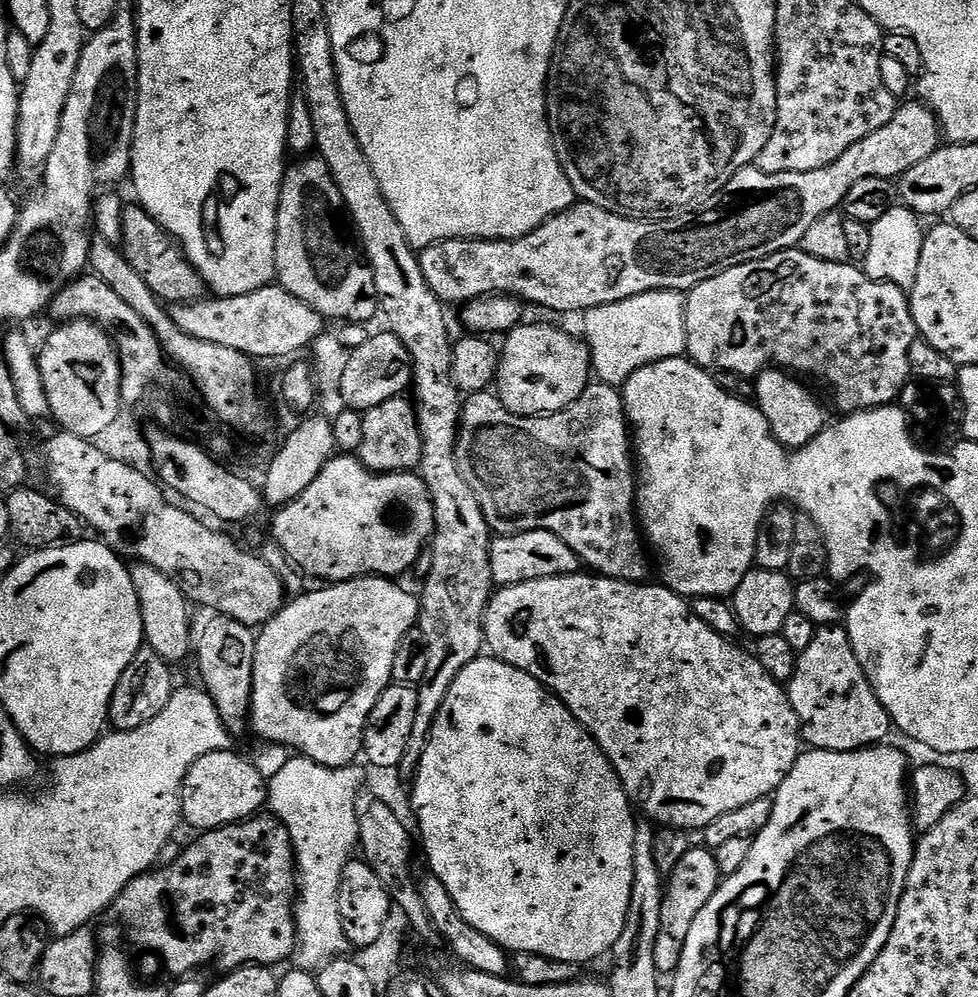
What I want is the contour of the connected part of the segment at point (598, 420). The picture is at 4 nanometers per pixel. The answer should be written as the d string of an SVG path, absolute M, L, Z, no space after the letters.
M589 383L570 406L542 416L516 416L506 410L499 395L491 391L471 393L460 409L456 461L462 478L470 482L470 490L474 490L478 498L478 506L482 506L488 527L496 536L513 536L526 530L550 530L550 534L558 534L587 567L589 564L593 573L629 582L649 579L648 560L644 557L645 541L638 531L638 476L634 471L634 448L630 443L630 425L619 387Z

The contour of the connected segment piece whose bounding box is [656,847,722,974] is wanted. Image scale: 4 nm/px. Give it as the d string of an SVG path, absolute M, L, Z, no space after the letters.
M689 847L686 858L682 858L682 862L678 862L676 869L667 877L662 906L664 926L660 930L660 944L656 948L656 963L661 973L675 973L682 958L682 950L686 946L686 937L690 934L690 926L694 926L694 918L702 914L702 906L706 906L706 902L714 898L721 883L722 877L715 851L705 847Z

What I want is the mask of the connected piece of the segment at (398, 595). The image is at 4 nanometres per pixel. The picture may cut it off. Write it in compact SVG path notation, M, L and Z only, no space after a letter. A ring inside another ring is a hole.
M358 576L354 580L341 580L331 586L320 586L317 592L308 592L297 600L289 599L273 620L259 629L254 650L254 678L252 679L252 707L250 709L250 728L253 728L264 740L272 744L285 744L288 748L296 748L299 755L307 760L318 762L327 768L346 768L357 763L364 751L364 731L370 718L370 710L374 710L374 702L382 698L382 694L392 683L394 670L394 654L398 654L398 646L402 638L411 628L417 627L420 619L420 601L411 596L395 579L387 576Z

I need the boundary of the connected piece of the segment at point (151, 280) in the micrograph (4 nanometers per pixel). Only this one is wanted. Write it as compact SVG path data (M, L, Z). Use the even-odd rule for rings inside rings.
M139 202L125 203L122 214L122 251L130 266L138 270L142 282L154 290L160 301L171 306L193 304L195 300L205 299L206 285L198 270L194 270L174 237Z

